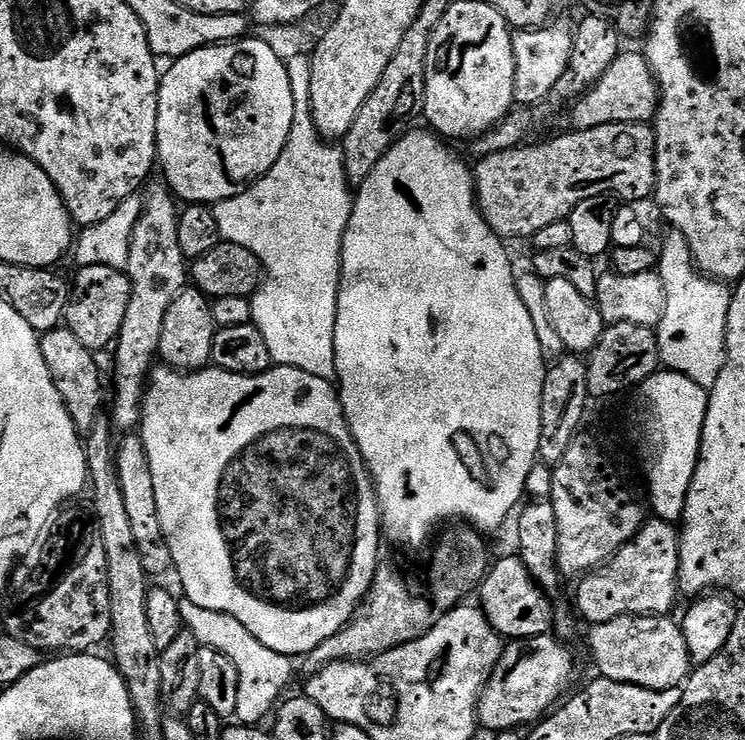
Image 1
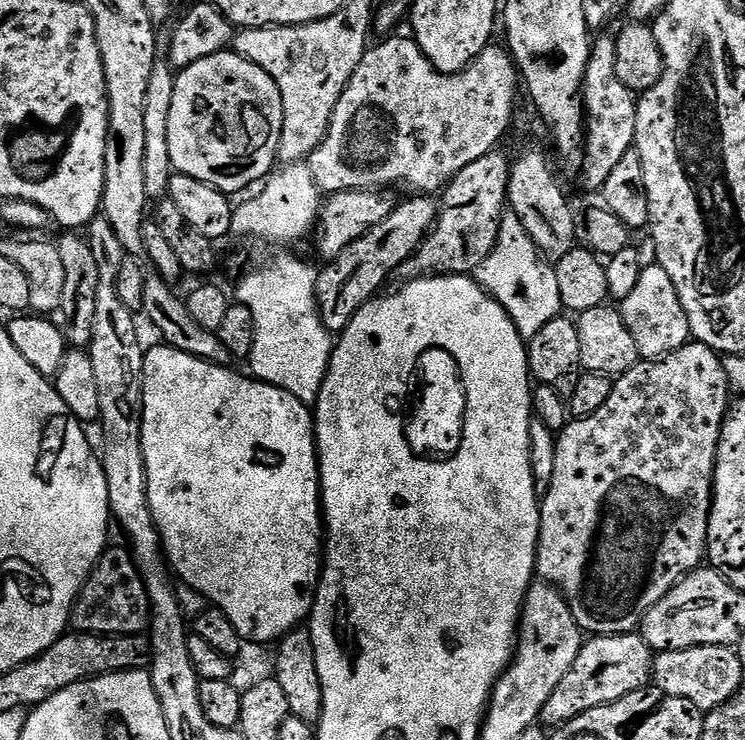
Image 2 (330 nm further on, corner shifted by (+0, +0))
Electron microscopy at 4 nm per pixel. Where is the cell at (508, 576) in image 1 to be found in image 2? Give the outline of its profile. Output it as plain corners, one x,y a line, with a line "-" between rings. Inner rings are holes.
689,342
684,347
655,360
641,359
612,385
610,398
594,414
569,419
556,437
554,478
550,490
540,500
540,537
536,547
536,576
545,584
553,584
566,598
578,626
592,636
622,636
639,629
644,615
689,572
701,567
708,547
708,519
712,509
712,483
718,454
718,438
728,412
728,372
724,369
721,353
699,342

